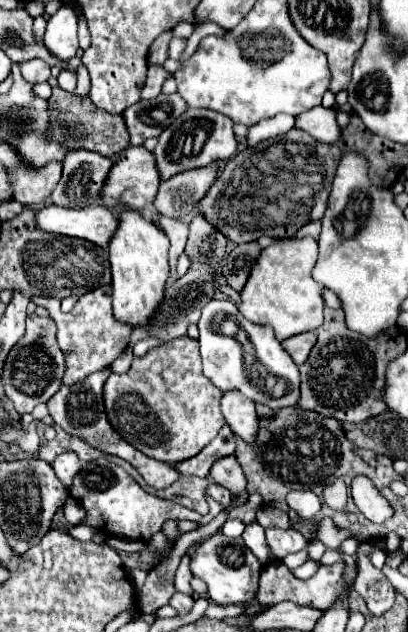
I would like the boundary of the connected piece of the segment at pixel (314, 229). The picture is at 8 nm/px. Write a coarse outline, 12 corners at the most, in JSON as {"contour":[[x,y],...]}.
{"contour":[[313,221],[303,225],[297,231],[297,237],[303,239],[305,235],[319,237],[321,221]]}

